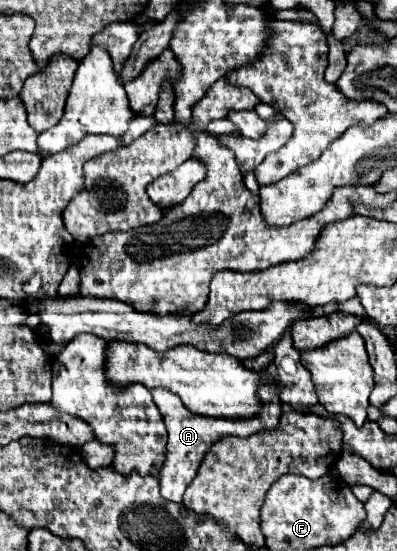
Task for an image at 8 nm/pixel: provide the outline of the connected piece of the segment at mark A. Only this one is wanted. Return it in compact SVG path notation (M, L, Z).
M263 386L263 390L259 390L259 398L263 398L263 410L259 410L259 414L255 414L255 418L249 418L247 422L227 422L227 418L203 418L199 414L191 414L173 392L163 388L151 390L151 394L167 426L167 454L159 478L161 478L161 494L171 502L181 502L183 492L195 478L199 462L203 460L203 454L207 454L207 448L211 448L211 442L219 442L219 438L223 436L251 436L265 428L279 426L281 402L277 394L271 390L271 386Z

